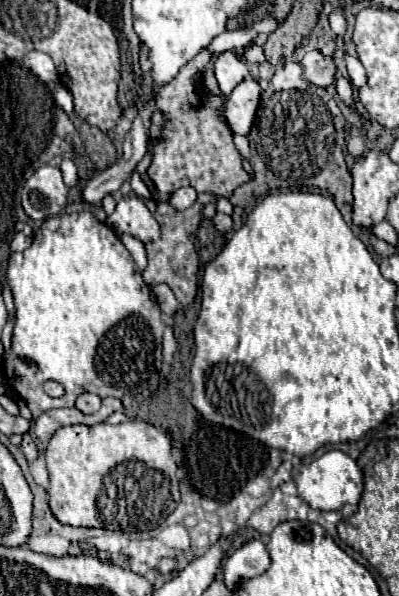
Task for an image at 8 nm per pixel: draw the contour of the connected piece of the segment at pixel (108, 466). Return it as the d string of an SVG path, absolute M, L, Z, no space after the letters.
M127 420L123 424L73 424L63 426L53 434L45 448L49 470L49 508L61 524L93 526L107 530L153 530L171 514L171 480L173 480L173 510L179 502L179 486L175 478L177 464L171 458L171 440L165 432L147 422Z

